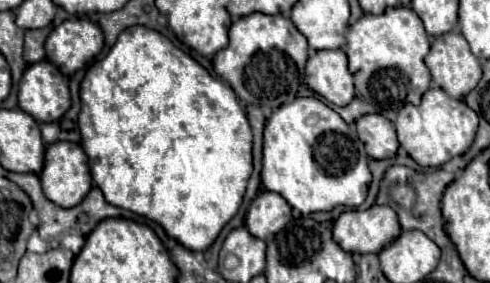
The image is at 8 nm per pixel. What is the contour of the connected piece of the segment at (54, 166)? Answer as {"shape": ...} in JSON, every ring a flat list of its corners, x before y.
{"shape":[[56,141,48,145,44,153,44,169,40,173,40,183,42,183,44,195,52,203,60,207,78,205,92,187,92,175,90,175,88,157,84,155,84,149,78,143,70,143,70,141]]}

